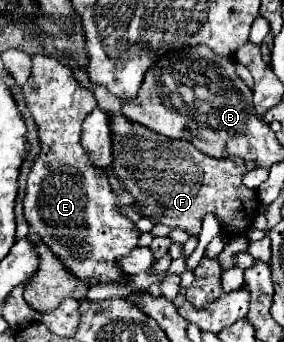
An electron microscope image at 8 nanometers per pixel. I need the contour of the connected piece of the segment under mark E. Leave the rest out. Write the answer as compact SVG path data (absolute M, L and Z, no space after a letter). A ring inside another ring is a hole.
M46 55L32 57L32 75L28 83L22 87L22 93L38 125L38 133L42 141L40 157L34 161L34 167L28 175L28 187L26 187L26 197L24 197L26 221L78 279L90 285L112 283L112 281L122 283L124 275L116 267L116 259L128 255L136 247L138 233L134 231L134 225L122 213L118 213L116 193L108 185L108 175L106 175L108 171L92 167L88 153L80 145L82 121L96 107L94 95L78 87L74 73L68 65L62 65L60 61L46 57Z

